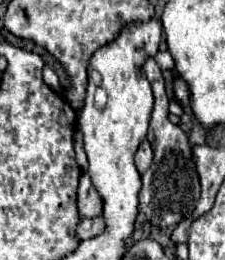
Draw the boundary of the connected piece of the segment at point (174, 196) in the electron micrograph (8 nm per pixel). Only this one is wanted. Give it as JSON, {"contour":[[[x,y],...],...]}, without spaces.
{"contour":[[[145,59],[143,63],[143,71],[151,83],[153,95],[155,95],[155,107],[153,107],[153,115],[151,115],[151,123],[149,123],[149,143],[155,151],[155,159],[153,165],[141,175],[143,177],[143,189],[139,193],[139,201],[141,201],[141,211],[147,215],[147,219],[151,221],[151,225],[157,227],[173,227],[177,223],[181,223],[183,219],[191,217],[195,203],[199,201],[199,177],[195,171],[195,163],[193,163],[193,155],[191,155],[191,145],[187,135],[183,133],[183,129],[175,127],[167,115],[169,115],[169,99],[165,93],[165,83],[163,83],[163,75],[159,65],[155,63],[155,59]]]}

